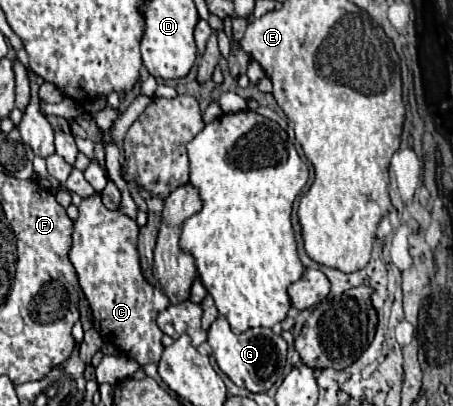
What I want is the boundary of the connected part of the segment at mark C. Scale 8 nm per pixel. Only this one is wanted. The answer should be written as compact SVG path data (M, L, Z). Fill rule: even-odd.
M95 193L81 199L79 217L73 227L69 259L79 275L79 285L89 301L93 321L99 325L103 339L113 343L125 353L125 357L135 359L139 365L157 363L165 347L161 343L163 331L157 327L155 319L159 311L169 307L169 299L159 287L149 285L141 273L137 251L139 225L119 209L107 209L101 195Z

